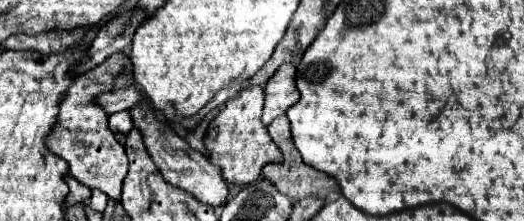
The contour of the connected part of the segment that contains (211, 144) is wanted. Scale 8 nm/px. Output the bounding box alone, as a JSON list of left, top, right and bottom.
[205,88,283,186]

